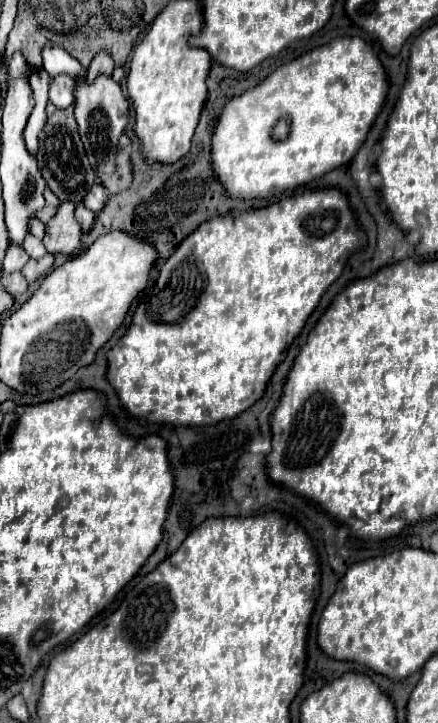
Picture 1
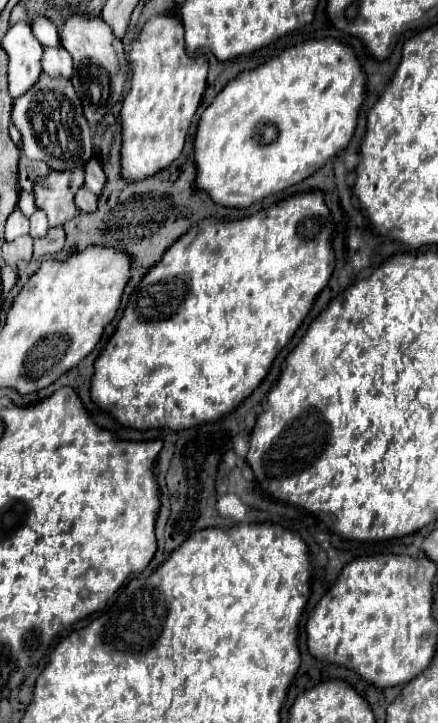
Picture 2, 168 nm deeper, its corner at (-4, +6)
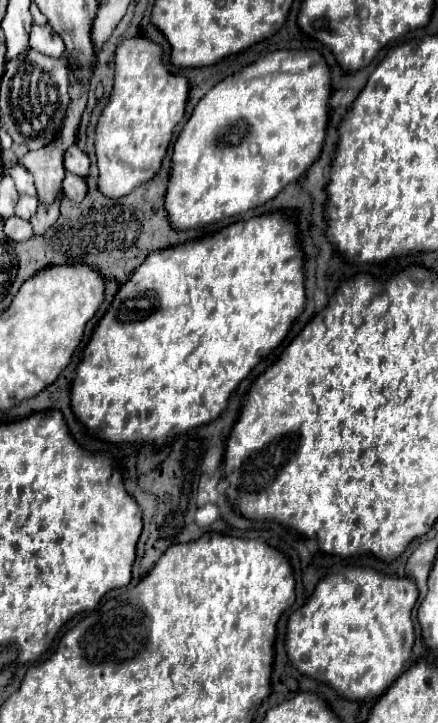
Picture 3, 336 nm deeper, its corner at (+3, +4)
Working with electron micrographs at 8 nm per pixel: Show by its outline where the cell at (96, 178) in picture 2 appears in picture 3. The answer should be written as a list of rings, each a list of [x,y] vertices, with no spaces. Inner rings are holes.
[[[72,146],[64,156],[64,168],[80,178],[86,178],[90,172],[90,158],[78,146]]]

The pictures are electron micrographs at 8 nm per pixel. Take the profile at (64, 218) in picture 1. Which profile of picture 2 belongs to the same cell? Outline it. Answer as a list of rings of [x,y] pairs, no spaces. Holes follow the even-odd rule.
[[[83,168],[75,170],[49,170],[47,176],[37,176],[33,182],[33,194],[35,194],[35,204],[45,210],[49,218],[49,226],[63,226],[67,220],[71,220],[77,214],[77,206],[73,202],[75,192],[83,186]]]

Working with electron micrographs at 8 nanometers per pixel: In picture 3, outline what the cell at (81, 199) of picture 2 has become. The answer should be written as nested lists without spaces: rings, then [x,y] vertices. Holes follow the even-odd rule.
[[[66,172],[64,184],[62,184],[62,196],[70,198],[72,202],[80,202],[80,200],[84,200],[86,194],[88,194],[88,186],[86,186],[84,178]]]

